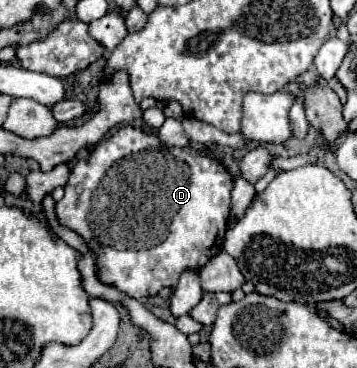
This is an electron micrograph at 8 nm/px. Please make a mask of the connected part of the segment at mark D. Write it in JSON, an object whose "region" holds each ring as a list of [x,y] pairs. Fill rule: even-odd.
{"region":[[[126,125],[122,129],[118,129],[110,139],[98,143],[98,147],[90,153],[88,159],[82,159],[76,163],[76,167],[70,173],[70,179],[66,183],[66,193],[62,197],[62,201],[56,203],[56,215],[60,219],[62,225],[70,227],[72,231],[80,233],[86,243],[90,245],[90,249],[96,255],[98,261],[98,273],[100,273],[100,281],[114,285],[118,291],[126,293],[128,297],[140,299],[140,297],[152,297],[156,295],[162,287],[174,287],[178,283],[178,277],[184,269],[200,269],[204,263],[208,263],[208,259],[212,259],[216,253],[222,251],[222,243],[224,243],[224,233],[228,227],[228,215],[230,215],[230,193],[234,187],[234,179],[230,175],[230,171],[224,167],[222,161],[204,155],[192,147],[164,147],[160,137],[152,131],[144,131],[142,127],[132,127]],[[88,227],[94,229],[98,239],[88,239]]]}

